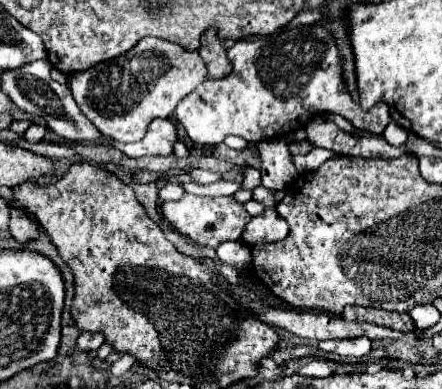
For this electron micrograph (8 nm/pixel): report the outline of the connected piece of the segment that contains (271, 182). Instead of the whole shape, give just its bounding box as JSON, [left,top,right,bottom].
[255,139,297,191]

